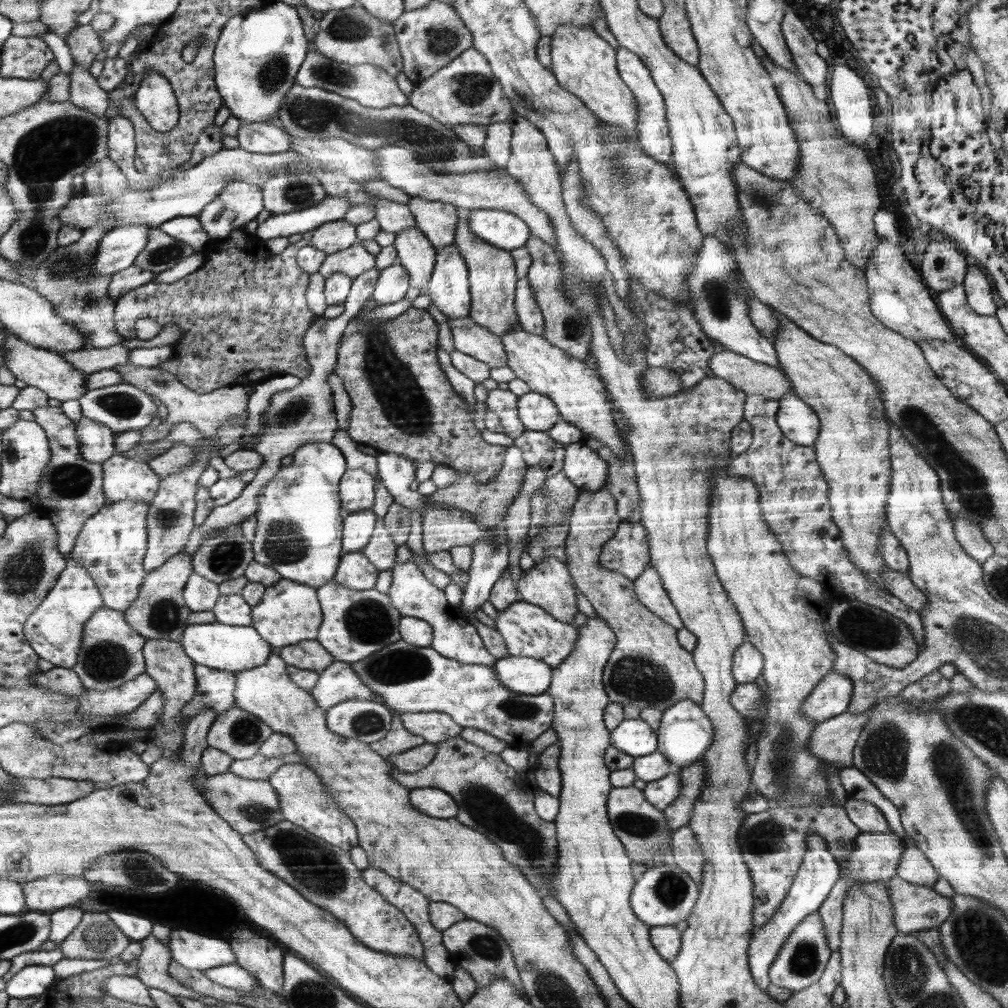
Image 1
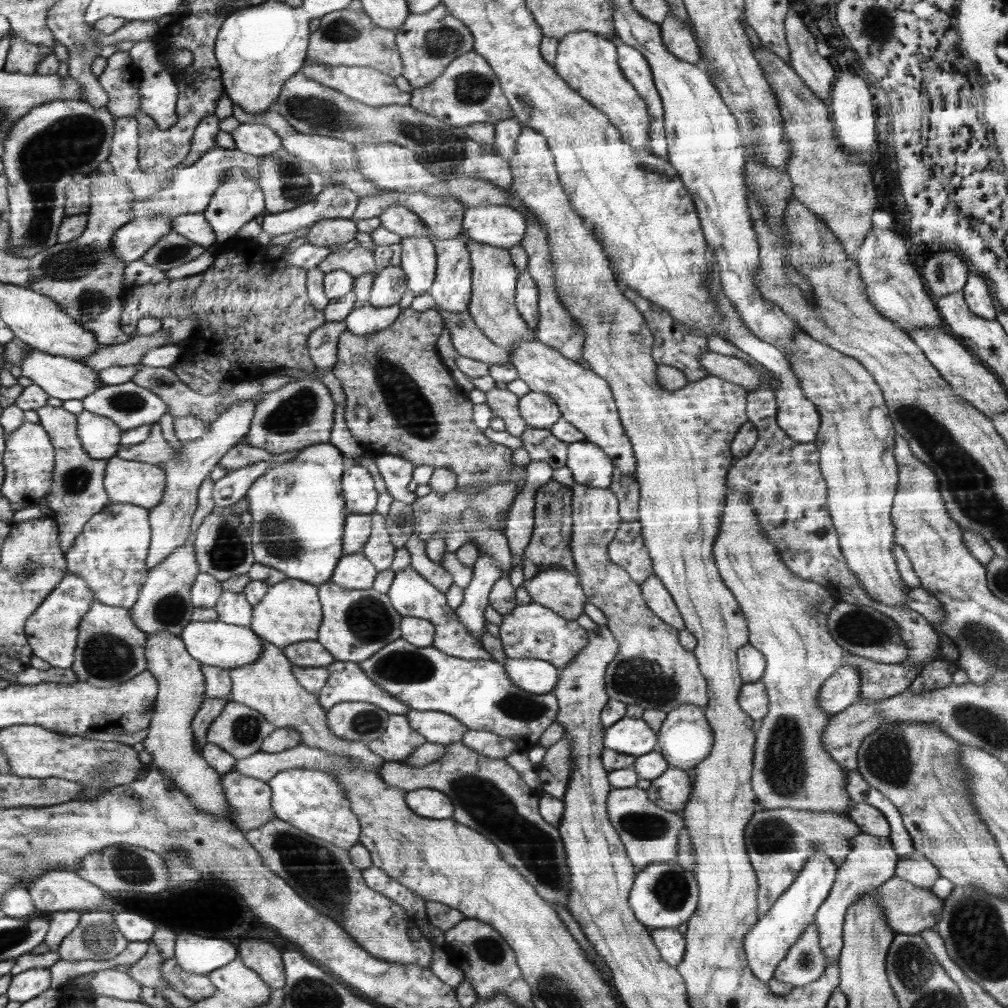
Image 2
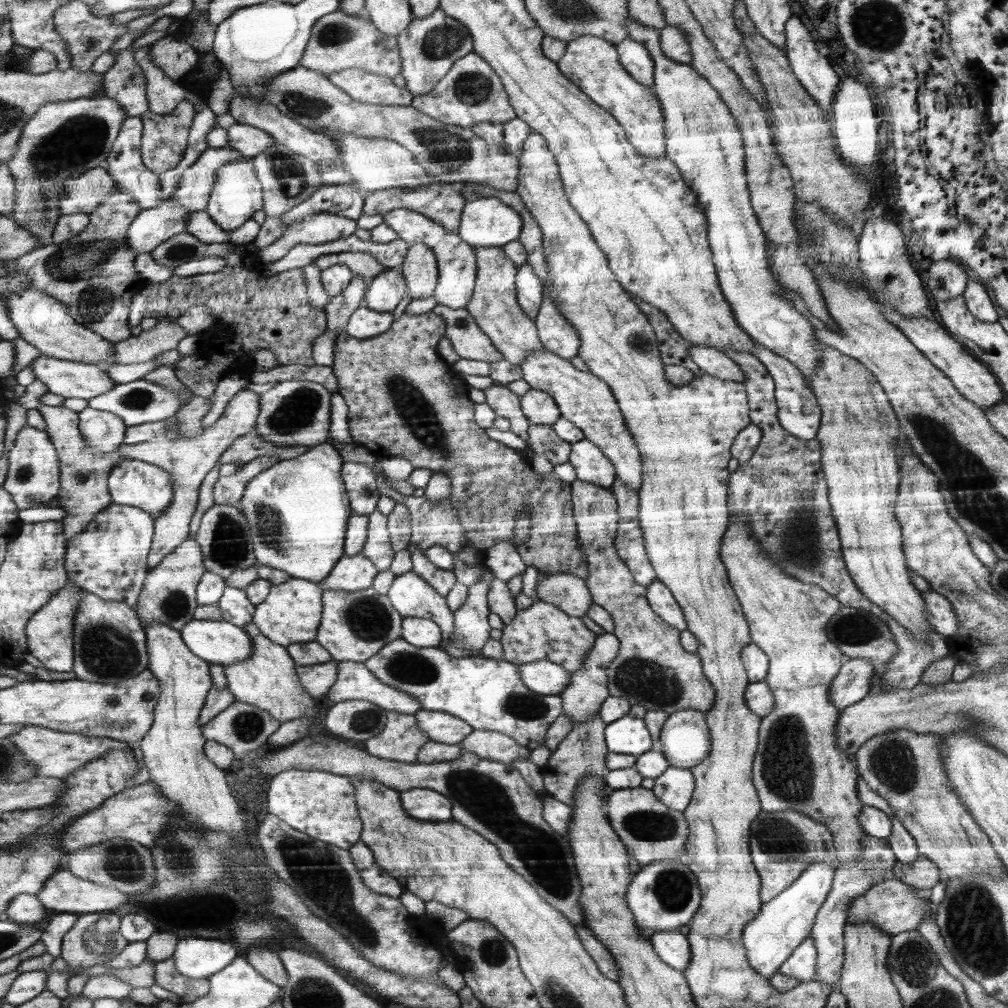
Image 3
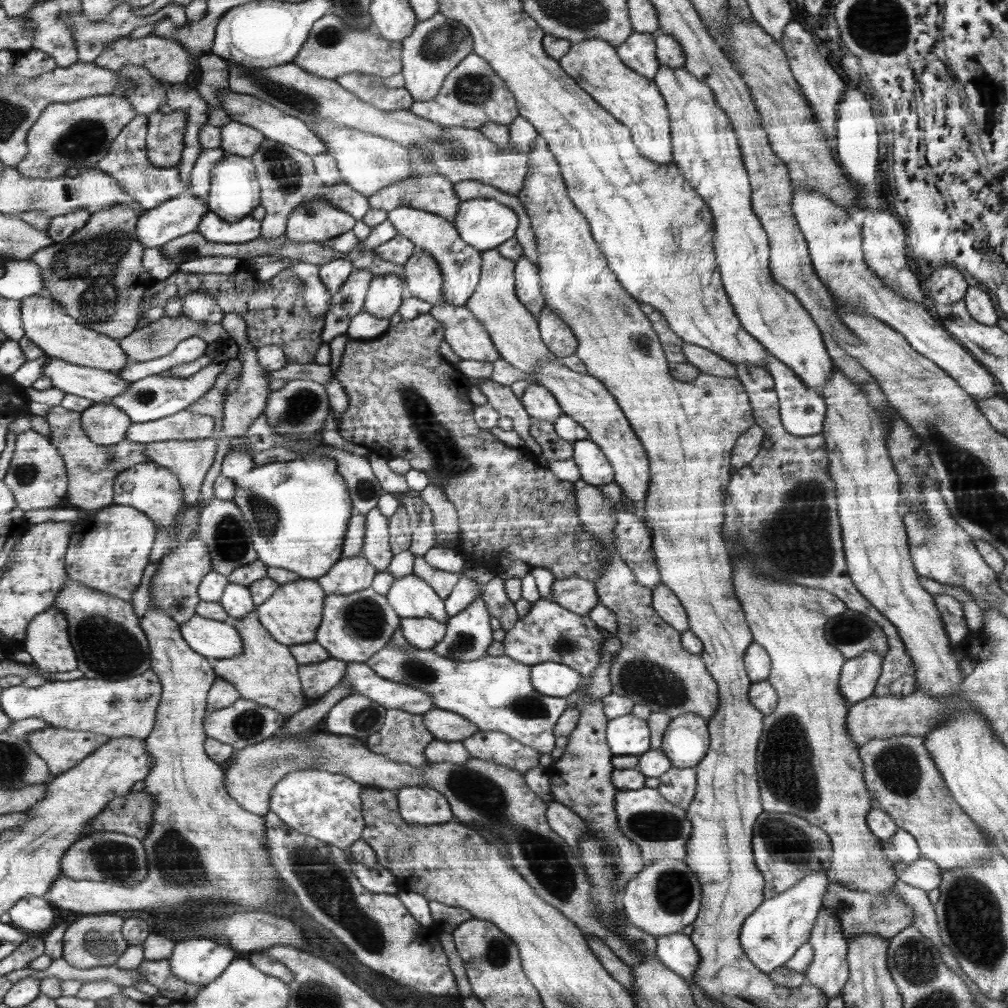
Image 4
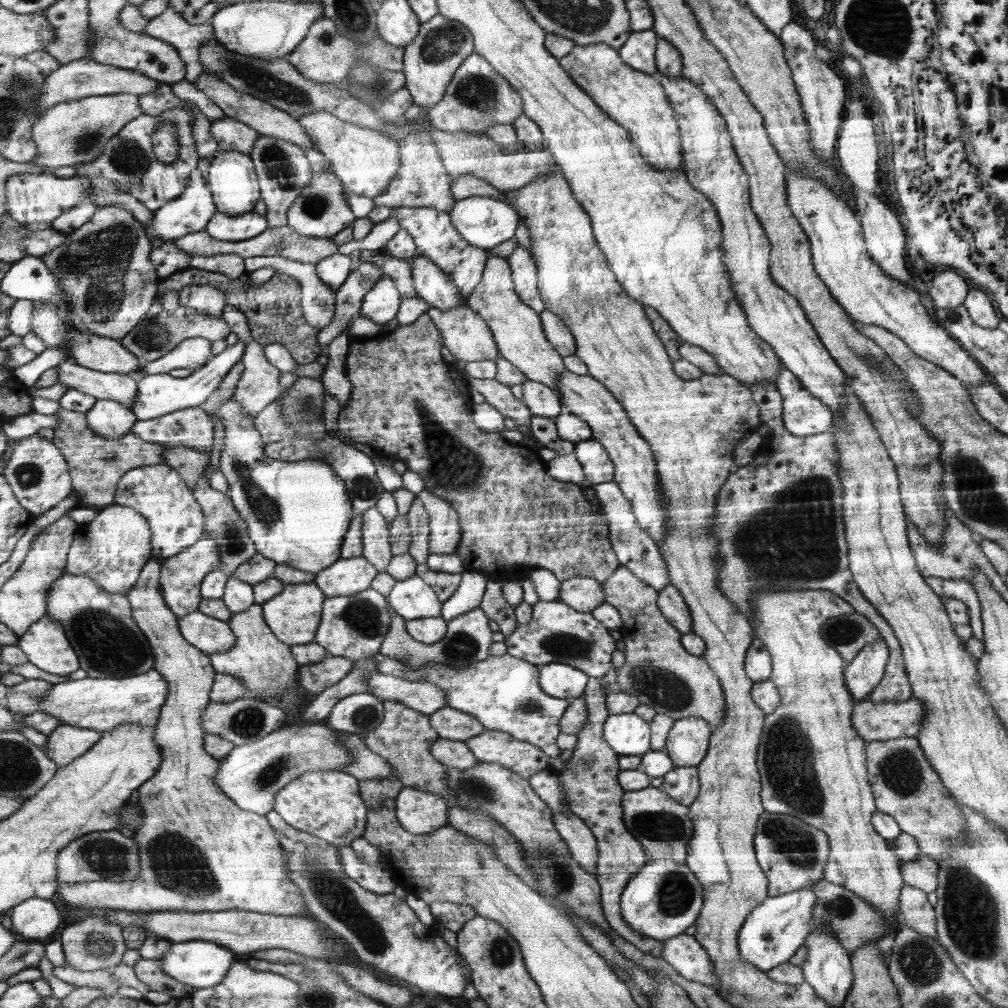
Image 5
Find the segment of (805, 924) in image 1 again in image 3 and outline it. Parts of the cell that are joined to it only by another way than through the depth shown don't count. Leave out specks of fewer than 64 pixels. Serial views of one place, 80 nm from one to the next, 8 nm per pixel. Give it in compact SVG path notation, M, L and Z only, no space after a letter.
M808 935L792 951L777 972L790 978L797 978L805 984L814 980L815 974L817 974L817 948L811 935Z

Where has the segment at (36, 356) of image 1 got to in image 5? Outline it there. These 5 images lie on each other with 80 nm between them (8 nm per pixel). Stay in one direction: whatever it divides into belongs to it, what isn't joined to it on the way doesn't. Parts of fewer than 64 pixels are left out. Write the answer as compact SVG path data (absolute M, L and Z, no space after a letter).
M62 361L55 366L55 370L57 382L97 400L114 400L131 407L139 393L138 379L126 373L100 372L74 361Z

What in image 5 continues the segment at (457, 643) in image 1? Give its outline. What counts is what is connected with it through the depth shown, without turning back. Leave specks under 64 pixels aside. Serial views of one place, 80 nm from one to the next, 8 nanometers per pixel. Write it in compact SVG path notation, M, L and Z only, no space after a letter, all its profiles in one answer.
M416 574L395 581L386 597L396 614L406 620L441 616L443 602L435 590Z

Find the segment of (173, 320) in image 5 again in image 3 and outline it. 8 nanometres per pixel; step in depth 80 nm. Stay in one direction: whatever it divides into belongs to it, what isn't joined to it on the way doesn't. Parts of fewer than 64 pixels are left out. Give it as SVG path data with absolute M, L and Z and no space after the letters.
M158 322L151 330L142 331L138 336L130 336L126 341L114 343L115 364L143 363L153 360L158 354L172 350L188 335L176 323Z

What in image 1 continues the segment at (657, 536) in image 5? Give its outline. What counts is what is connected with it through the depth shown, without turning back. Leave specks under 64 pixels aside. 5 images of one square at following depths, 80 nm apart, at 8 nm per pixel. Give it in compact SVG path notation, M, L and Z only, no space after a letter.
M522 327L512 328L512 332L502 336L502 342L507 351L507 365L515 372L516 378L528 384L531 392L547 395L559 408L562 420L576 425L592 438L608 445L615 455L625 457L627 442L623 442L615 425L612 400L608 399L607 387L595 369L560 350L560 347L542 338L542 335L526 332Z

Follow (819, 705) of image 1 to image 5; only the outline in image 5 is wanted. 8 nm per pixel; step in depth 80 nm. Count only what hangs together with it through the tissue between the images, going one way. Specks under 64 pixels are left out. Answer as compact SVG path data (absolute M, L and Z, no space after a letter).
M883 638L865 646L863 650L846 663L847 689L856 701L862 701L885 675L889 659L889 648Z

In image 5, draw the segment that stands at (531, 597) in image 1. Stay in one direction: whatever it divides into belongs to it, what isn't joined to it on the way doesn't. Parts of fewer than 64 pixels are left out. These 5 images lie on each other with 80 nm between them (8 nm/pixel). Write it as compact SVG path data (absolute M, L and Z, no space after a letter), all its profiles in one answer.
M574 577L560 583L556 600L580 612L591 613L606 602L603 585L598 579Z

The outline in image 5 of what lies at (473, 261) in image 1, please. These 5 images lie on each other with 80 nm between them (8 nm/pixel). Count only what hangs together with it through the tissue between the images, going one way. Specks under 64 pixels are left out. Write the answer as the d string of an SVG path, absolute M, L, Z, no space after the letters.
M490 256L482 281L467 299L467 307L486 320L492 335L495 336L500 357L517 366L528 379L548 382L548 387L552 386L552 390L559 395L560 391L555 384L559 381L558 377L568 371L562 362L563 355L546 341L539 314L522 302L515 292L510 266L506 258Z

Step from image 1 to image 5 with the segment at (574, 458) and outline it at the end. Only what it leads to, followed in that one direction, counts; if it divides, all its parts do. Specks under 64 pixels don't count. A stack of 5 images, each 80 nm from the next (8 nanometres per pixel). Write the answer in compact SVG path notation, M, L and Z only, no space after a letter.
M592 438L577 442L573 453L582 465L586 484L593 486L614 480L615 465L602 443Z

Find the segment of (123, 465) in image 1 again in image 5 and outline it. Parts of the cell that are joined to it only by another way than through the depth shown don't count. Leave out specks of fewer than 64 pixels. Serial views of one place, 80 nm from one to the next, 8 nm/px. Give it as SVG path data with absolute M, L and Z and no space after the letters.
M167 464L138 467L124 473L116 489L114 504L132 507L147 518L152 530L152 555L161 561L203 538L206 525L203 509L182 476Z

